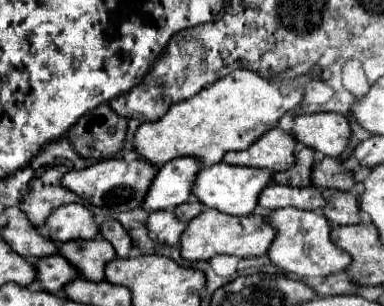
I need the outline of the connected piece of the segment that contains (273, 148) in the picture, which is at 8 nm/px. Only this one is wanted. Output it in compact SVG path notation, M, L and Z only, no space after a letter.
M272 129L264 133L250 149L246 151L230 151L224 155L224 161L230 165L244 167L268 167L274 171L286 171L294 165L296 153L296 137L282 129Z

